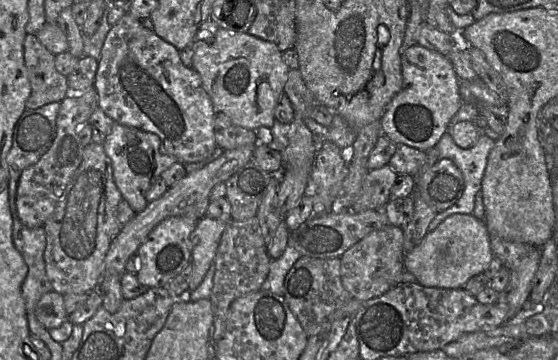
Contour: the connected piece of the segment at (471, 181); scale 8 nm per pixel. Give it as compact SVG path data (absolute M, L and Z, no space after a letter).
M446 131L438 144L438 159L450 159L461 171L465 188L461 198L452 207L439 212L428 226L434 231L446 218L453 214L473 214L475 196L482 188L482 179L487 166L488 156L496 141L483 134L474 147L463 149L456 145L451 134Z

